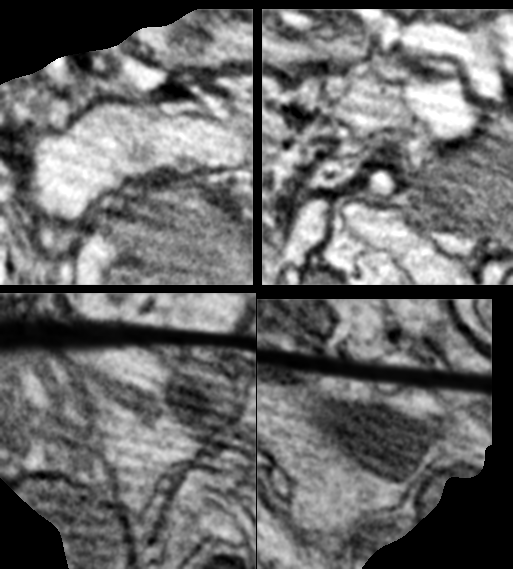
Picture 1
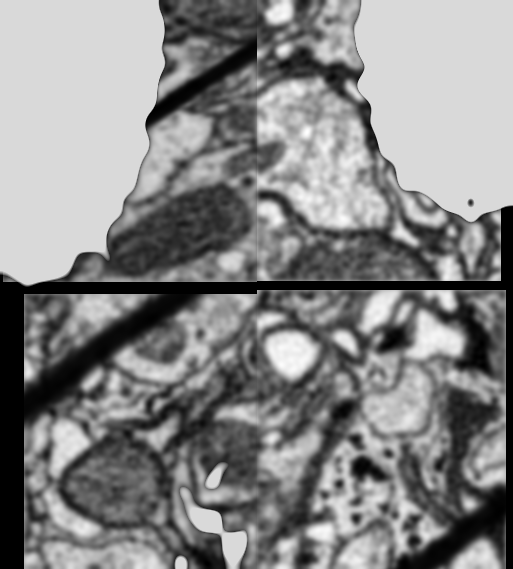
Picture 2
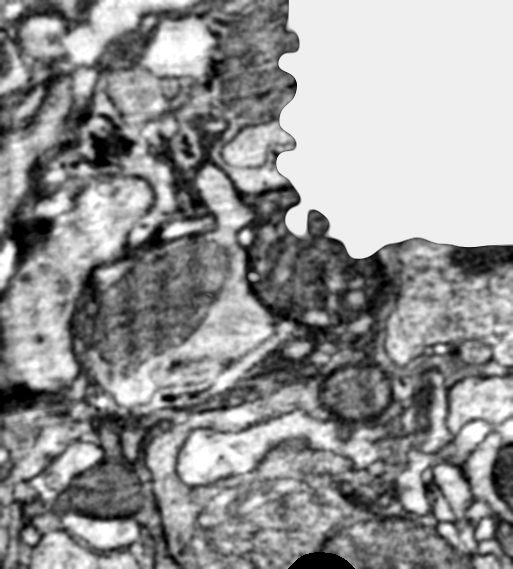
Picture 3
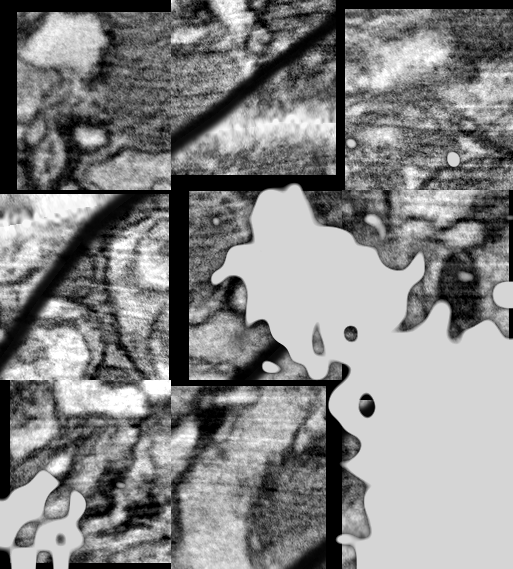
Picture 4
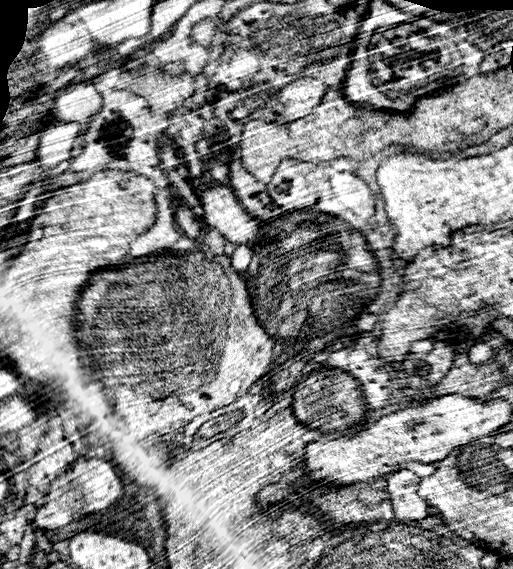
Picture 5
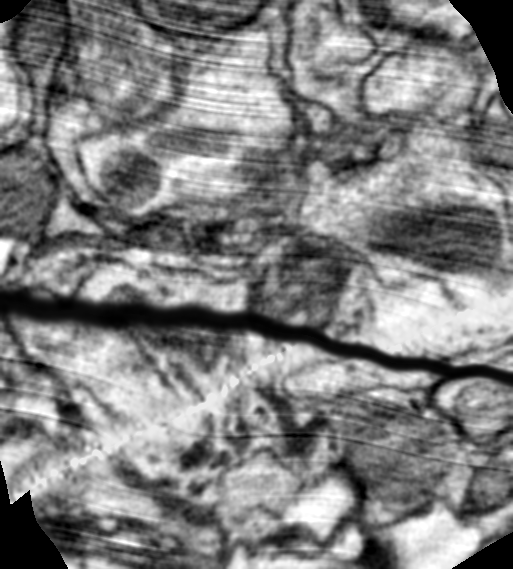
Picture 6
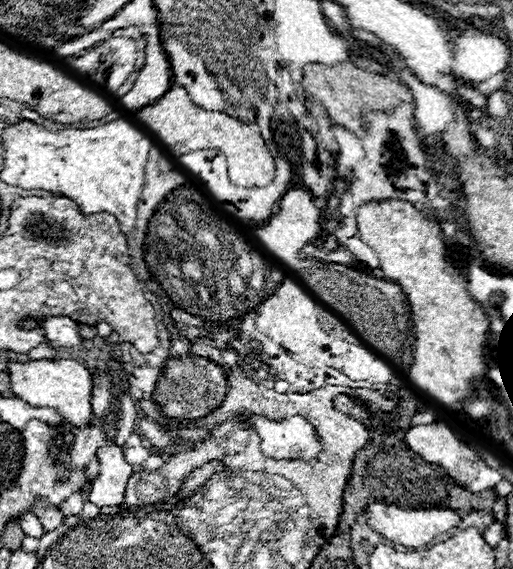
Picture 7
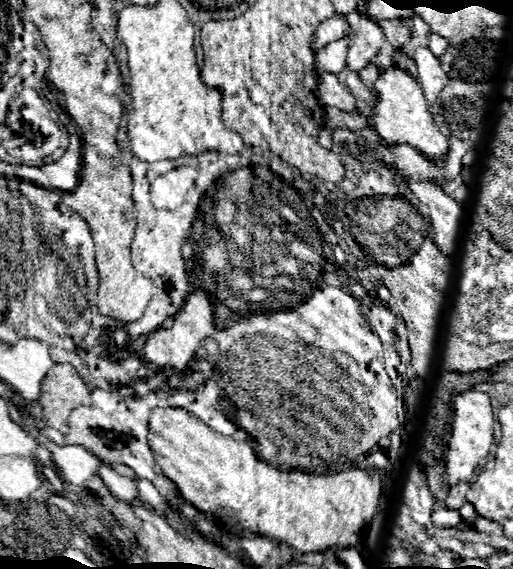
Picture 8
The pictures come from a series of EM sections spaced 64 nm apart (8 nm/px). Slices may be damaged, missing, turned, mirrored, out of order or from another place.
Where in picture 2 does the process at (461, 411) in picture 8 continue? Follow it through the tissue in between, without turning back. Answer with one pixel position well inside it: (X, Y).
(65, 517)

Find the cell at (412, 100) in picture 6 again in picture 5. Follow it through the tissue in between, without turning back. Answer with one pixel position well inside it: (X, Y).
(452, 420)

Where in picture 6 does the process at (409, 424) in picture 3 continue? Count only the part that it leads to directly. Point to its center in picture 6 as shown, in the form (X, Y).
(318, 118)

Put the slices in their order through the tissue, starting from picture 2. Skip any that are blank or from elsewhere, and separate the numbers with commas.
2, 6, 1, 4, 3, 7, 8, 5

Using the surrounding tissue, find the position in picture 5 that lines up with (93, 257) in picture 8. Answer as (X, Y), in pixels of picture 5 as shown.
(286, 117)

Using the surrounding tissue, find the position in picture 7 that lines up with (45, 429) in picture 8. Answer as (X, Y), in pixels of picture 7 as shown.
(393, 77)

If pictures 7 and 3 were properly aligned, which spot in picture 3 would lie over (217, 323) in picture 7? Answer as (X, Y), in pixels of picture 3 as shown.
(327, 330)

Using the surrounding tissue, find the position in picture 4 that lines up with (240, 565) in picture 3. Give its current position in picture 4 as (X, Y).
(365, 175)

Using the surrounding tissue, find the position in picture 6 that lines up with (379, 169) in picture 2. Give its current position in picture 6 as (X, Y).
(282, 70)

